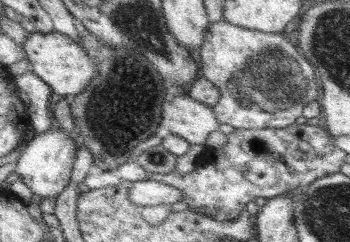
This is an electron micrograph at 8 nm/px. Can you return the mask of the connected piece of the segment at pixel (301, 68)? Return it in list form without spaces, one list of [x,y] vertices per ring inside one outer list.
[[[221,20],[221,22],[210,22],[200,48],[201,76],[215,84],[221,92],[218,104],[212,107],[216,120],[220,124],[227,124],[239,130],[285,128],[294,124],[302,116],[302,111],[309,102],[319,101],[321,80],[315,68],[305,56],[300,54],[299,49],[289,42],[284,33],[253,31]]]

